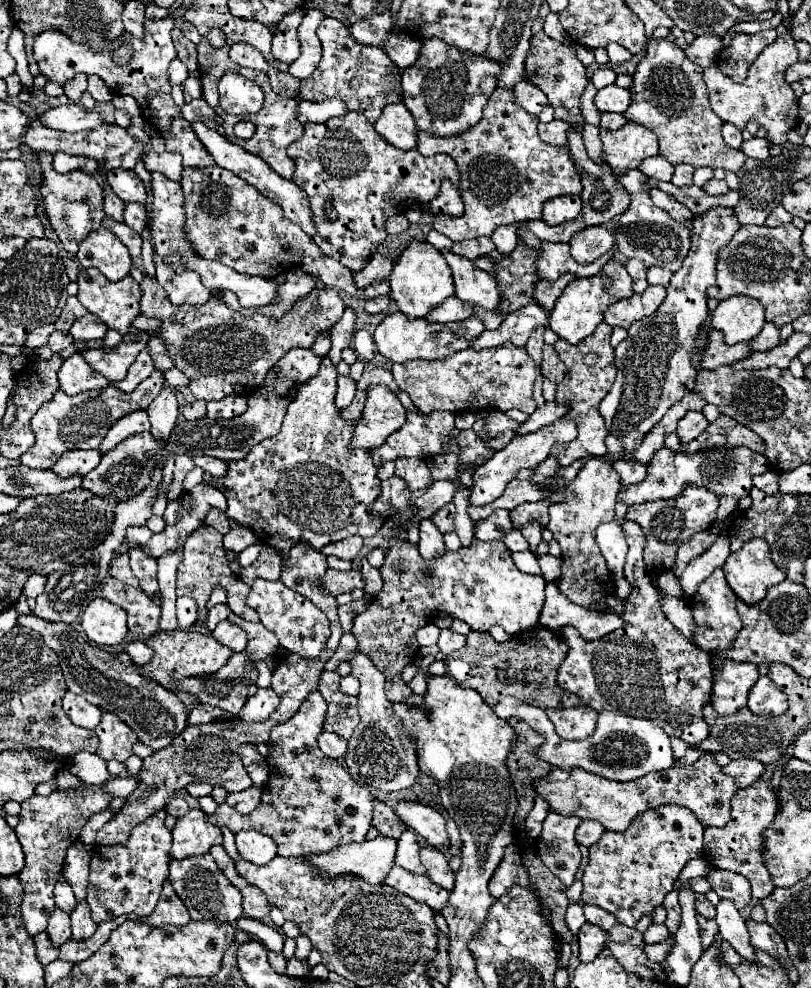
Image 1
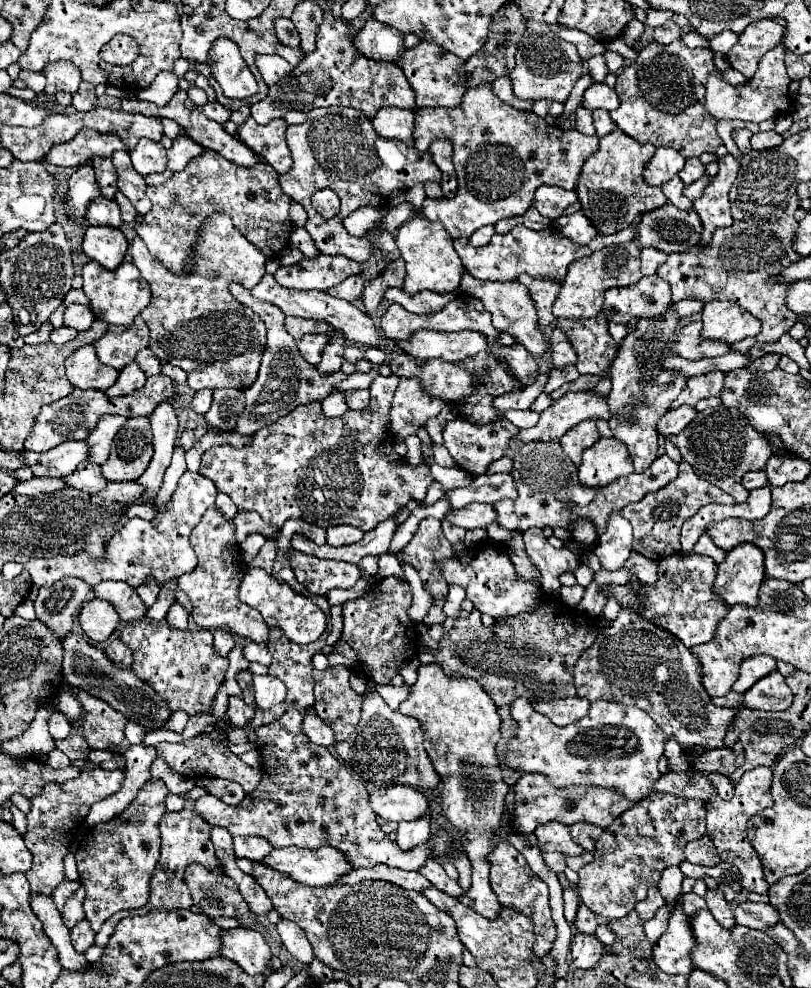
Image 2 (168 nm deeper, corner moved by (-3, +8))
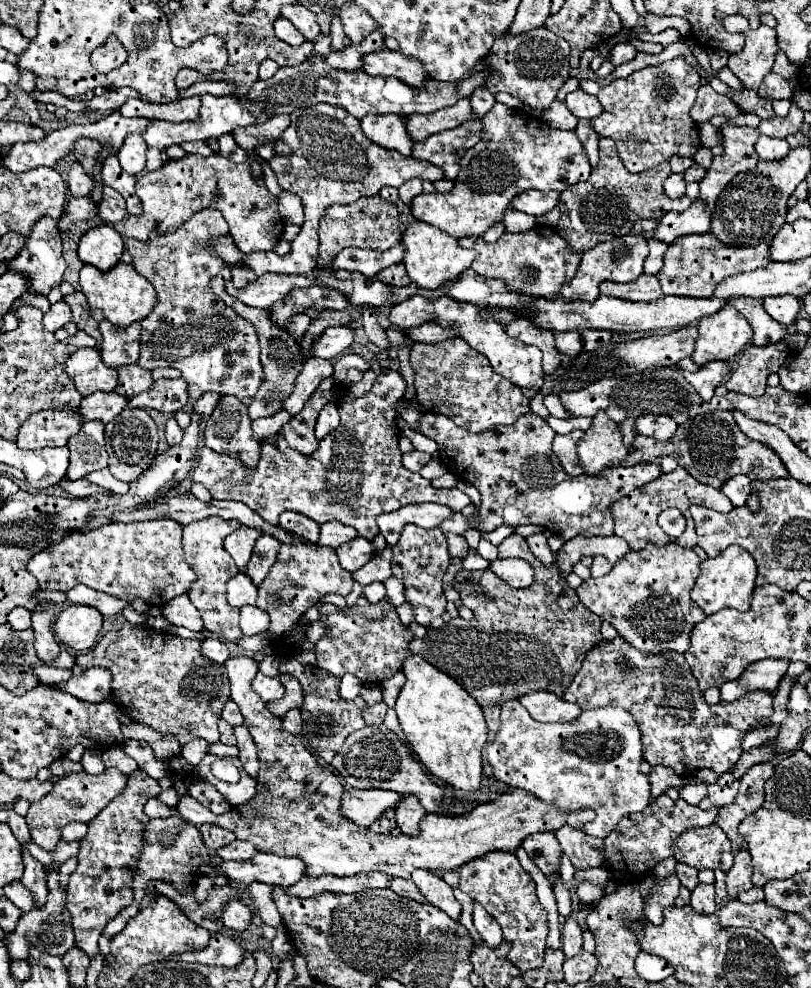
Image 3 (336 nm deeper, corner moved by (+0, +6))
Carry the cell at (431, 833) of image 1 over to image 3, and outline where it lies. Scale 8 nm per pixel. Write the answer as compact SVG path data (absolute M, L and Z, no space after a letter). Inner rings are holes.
M347 789L341 799L343 817L351 819L359 827L369 827L375 819L381 817L389 807L399 803L401 795L395 791L381 791L381 789Z

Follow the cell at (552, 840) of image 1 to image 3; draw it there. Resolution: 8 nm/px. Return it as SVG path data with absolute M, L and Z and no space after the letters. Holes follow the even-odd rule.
M535 833L535 835L529 835L521 843L521 847L527 851L527 855L531 857L531 861L547 877L553 877L555 873L559 873L561 847L559 847L559 841L555 839L553 833Z

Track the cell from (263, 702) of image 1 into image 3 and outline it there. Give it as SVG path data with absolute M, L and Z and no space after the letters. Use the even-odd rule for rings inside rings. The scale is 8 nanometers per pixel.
M261 671L257 673L257 677L253 679L253 689L257 691L257 695L263 699L263 701L275 701L279 699L283 693L285 693L285 687L281 685L281 681L277 677L267 677L263 675Z

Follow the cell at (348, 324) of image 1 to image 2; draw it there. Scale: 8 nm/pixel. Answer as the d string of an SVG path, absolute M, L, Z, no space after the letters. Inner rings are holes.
M334 333L322 353L322 361L318 363L318 371L320 373L334 373L340 369L342 361L344 361L344 337L338 337L338 333Z

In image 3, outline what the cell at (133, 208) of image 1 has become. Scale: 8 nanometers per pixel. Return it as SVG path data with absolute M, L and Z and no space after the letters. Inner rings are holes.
M105 187L105 191L103 191L103 201L99 205L99 217L107 225L117 225L119 221L123 221L127 217L125 199L113 187Z

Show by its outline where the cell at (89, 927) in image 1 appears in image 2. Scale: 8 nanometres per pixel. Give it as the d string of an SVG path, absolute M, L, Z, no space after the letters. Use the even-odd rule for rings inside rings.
M86 919L78 921L78 925L74 925L74 929L70 929L70 937L72 937L72 945L78 953L84 953L90 945L94 945L94 931L90 929L90 923L86 923Z

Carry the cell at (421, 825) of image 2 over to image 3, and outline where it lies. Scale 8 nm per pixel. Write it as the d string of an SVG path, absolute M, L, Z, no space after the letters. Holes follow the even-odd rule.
M405 795L397 805L397 827L405 835L419 835L419 821L425 815L425 809L421 807L419 799Z

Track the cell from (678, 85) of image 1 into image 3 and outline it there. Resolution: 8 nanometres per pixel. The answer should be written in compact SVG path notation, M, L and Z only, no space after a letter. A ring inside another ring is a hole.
M683 59L667 61L659 67L645 67L633 71L627 79L611 81L597 95L603 113L591 119L591 127L599 137L611 137L617 143L619 157L627 171L643 173L673 155L693 157L701 147L699 131L689 111L701 87L699 73Z

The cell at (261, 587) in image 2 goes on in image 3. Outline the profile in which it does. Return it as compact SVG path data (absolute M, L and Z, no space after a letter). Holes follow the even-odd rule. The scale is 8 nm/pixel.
M237 573L229 583L227 583L227 601L231 607L243 607L243 605L255 605L257 599L257 589L253 585L253 581L243 575Z

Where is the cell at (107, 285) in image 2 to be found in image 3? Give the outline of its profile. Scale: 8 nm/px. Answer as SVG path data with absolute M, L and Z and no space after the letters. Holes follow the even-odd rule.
M123 261L117 263L107 273L97 271L91 265L83 265L83 269L79 271L79 285L89 301L89 311L93 319L97 321L109 319L113 325L121 325L121 327L131 325L135 321L143 321L151 313L157 301L153 285L145 277L141 277L131 263L123 263Z

